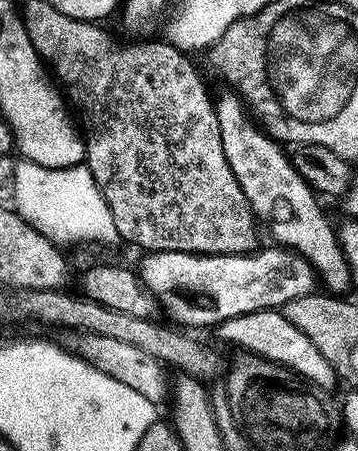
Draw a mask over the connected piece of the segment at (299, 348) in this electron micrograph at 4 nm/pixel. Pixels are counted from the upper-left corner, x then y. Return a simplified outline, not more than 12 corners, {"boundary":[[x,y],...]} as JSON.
{"boundary":[[281,310],[232,318],[215,334],[294,370],[338,385],[327,356]]}

